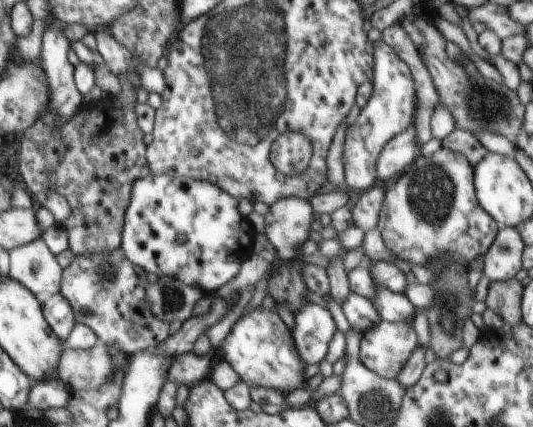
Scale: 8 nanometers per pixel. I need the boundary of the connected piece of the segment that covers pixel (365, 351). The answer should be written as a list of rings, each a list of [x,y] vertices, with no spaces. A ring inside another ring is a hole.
[[[382,320],[363,334],[359,356],[369,370],[383,378],[396,379],[417,344],[412,324]]]

